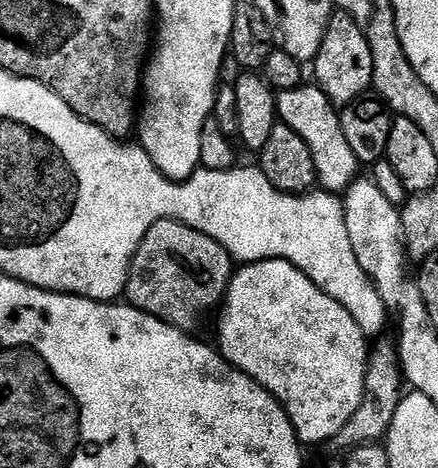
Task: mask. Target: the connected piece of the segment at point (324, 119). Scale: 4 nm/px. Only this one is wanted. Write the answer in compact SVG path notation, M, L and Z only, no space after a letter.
M303 86L296 90L277 93L278 98L278 118L283 124L287 124L304 142L308 144L308 150L312 150L312 162L316 162L316 174L318 175L318 184L325 191L331 194L345 194L355 180L360 176L360 165L356 154L352 154L352 146L348 146L348 138L344 138L342 129L342 118L339 109L323 94L322 89L317 86Z

